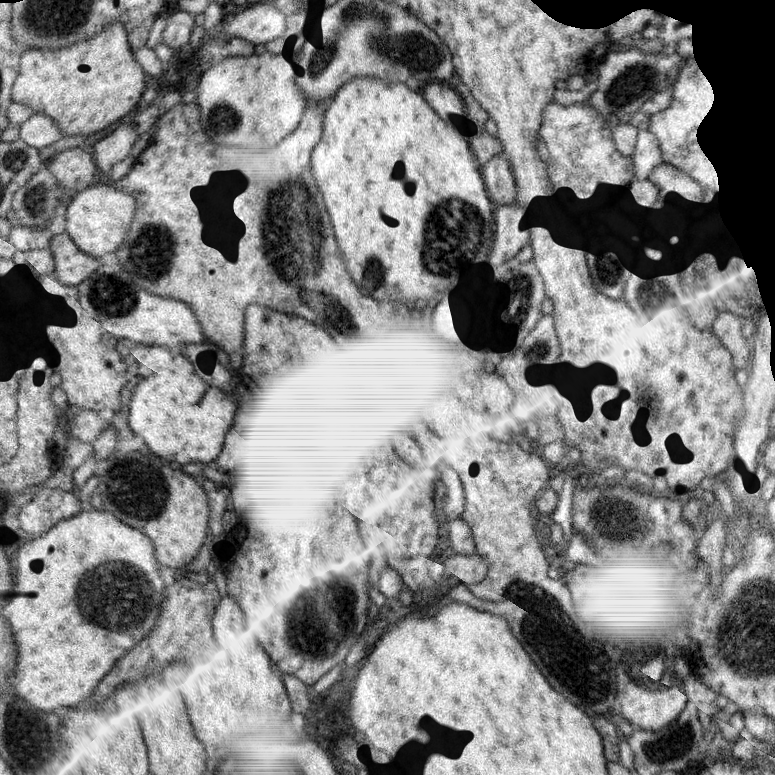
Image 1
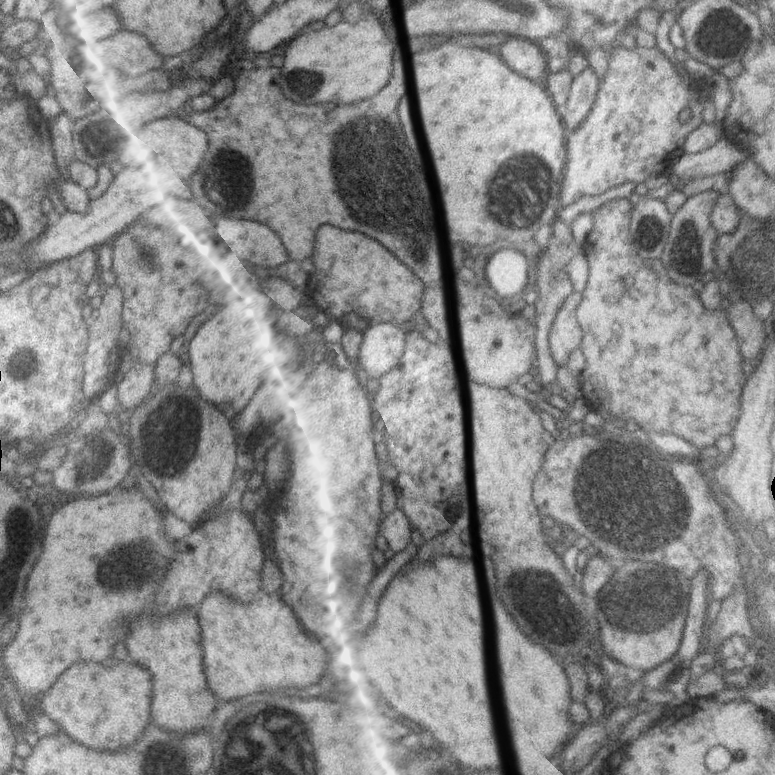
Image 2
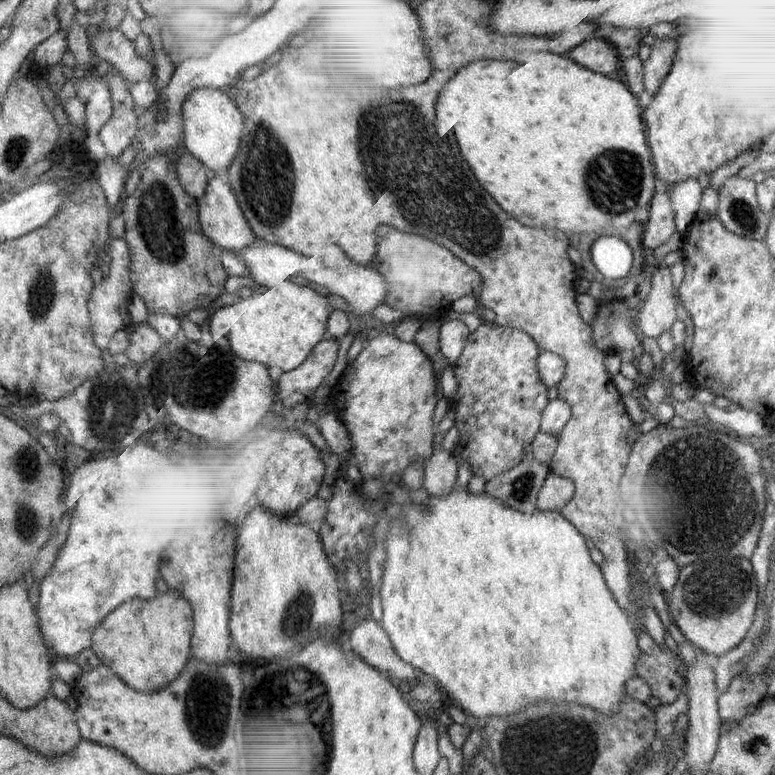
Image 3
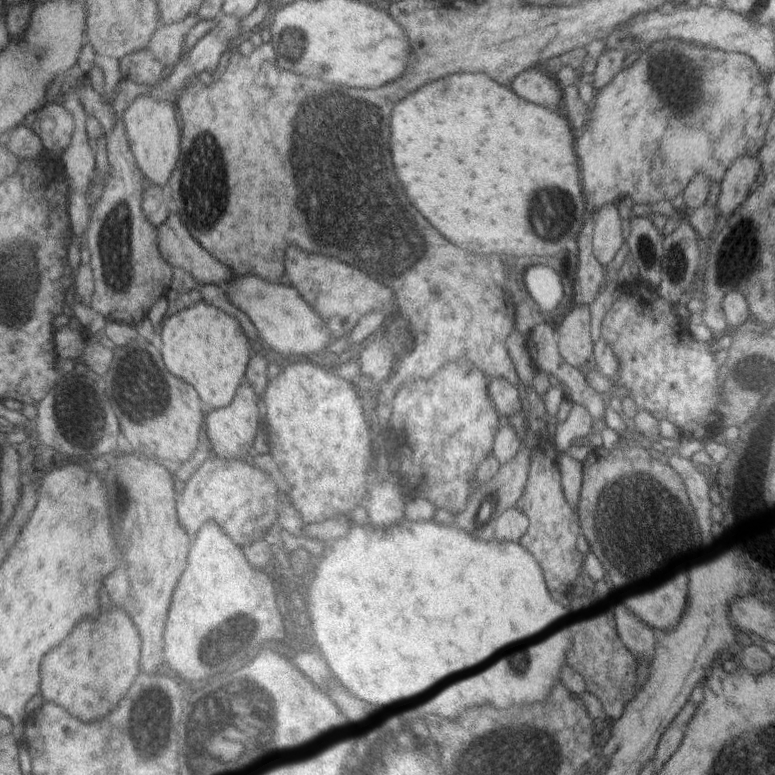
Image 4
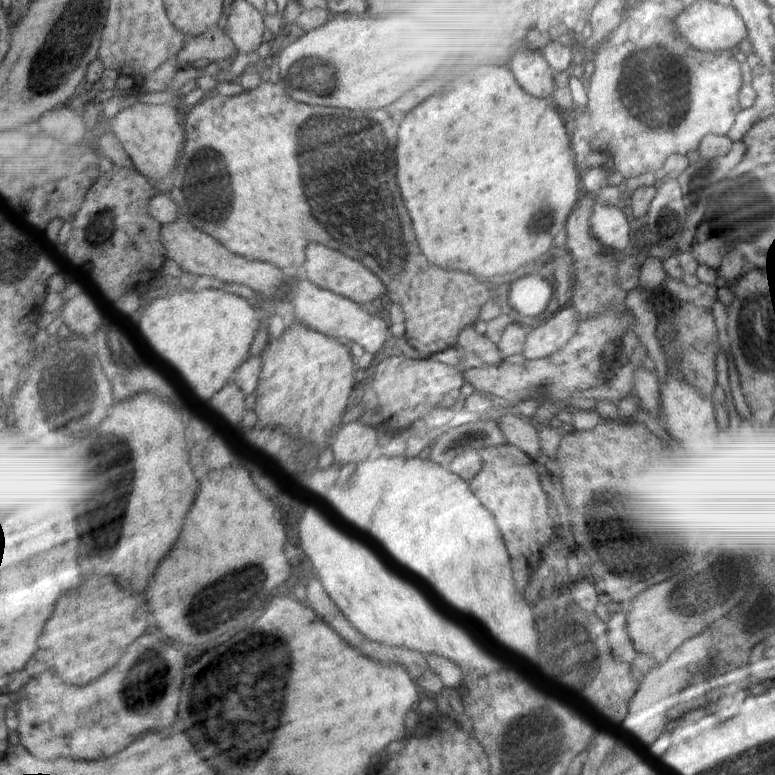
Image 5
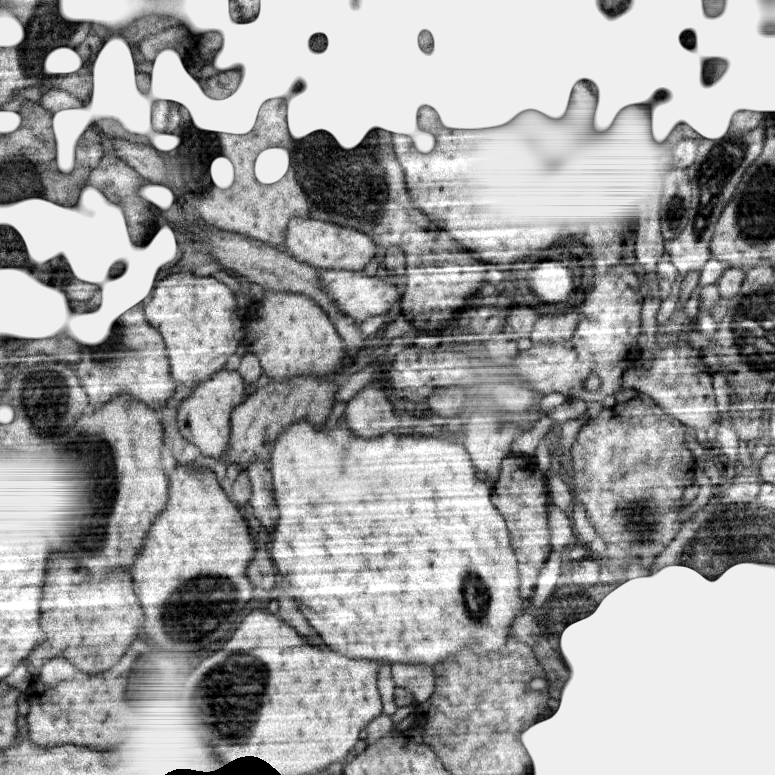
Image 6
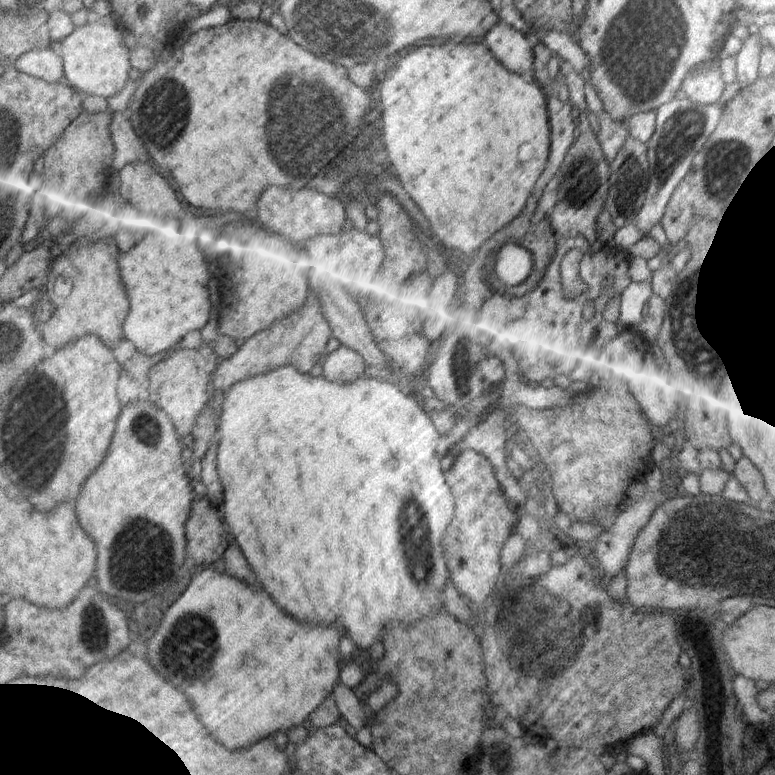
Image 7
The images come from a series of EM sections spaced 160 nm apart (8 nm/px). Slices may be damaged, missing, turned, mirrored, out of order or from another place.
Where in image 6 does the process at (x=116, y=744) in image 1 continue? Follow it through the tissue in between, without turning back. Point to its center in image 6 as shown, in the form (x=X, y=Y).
(x=90, y=621)

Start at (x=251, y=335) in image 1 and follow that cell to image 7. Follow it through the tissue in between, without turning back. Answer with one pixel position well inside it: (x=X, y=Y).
(x=300, y=214)

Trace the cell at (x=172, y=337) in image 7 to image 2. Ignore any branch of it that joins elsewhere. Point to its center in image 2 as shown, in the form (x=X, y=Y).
(x=231, y=353)

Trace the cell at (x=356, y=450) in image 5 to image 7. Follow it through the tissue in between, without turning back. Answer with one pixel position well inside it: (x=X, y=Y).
(x=341, y=366)

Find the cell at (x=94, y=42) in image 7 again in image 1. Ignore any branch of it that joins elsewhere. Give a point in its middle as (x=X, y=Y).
(x=99, y=216)

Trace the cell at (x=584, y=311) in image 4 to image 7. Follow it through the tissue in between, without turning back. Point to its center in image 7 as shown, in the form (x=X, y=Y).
(x=496, y=311)

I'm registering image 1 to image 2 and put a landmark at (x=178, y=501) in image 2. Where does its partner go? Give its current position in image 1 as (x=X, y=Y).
(x=136, y=536)

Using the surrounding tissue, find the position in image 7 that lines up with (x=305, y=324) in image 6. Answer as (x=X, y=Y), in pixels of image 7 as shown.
(x=292, y=304)

